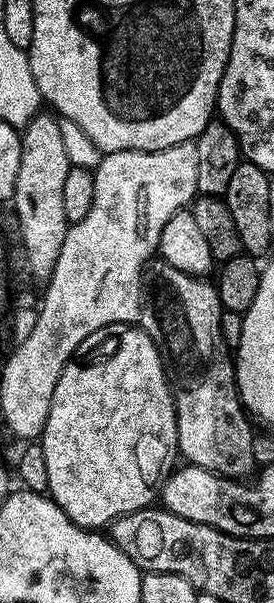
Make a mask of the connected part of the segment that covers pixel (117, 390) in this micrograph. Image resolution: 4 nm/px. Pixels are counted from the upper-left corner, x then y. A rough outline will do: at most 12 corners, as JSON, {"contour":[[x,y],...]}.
{"contour":[[133,325],[70,361],[39,440],[48,494],[105,529],[174,470],[161,350]]}

